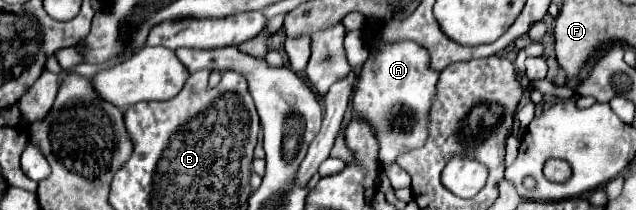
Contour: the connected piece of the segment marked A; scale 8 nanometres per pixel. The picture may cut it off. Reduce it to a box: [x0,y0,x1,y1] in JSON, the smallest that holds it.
[354,41,438,163]

